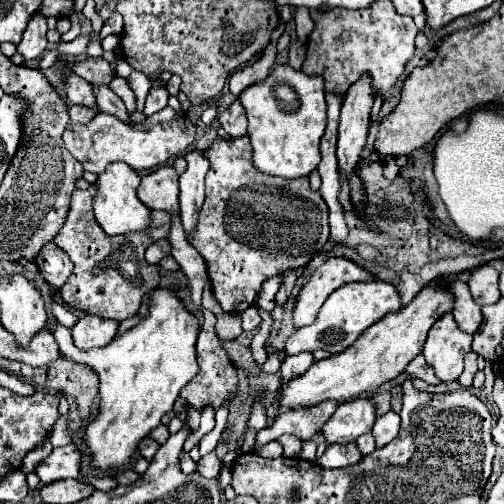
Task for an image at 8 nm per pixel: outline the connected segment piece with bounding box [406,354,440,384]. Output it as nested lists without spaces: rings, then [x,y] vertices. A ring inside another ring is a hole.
[[[422,354],[416,356],[416,358],[408,364],[406,374],[408,374],[410,378],[420,378],[420,380],[424,380],[424,382],[428,382],[428,384],[438,384],[438,382],[440,382],[438,376],[434,374],[434,370],[426,364],[426,360],[424,360]]]

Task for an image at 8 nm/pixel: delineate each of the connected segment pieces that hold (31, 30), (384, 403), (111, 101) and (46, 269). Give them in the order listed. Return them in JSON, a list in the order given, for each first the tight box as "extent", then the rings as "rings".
[{"extent":[18,12,46,60],"rings":[[[38,12],[28,22],[28,28],[24,30],[24,36],[18,44],[18,52],[24,56],[24,60],[36,60],[46,52],[46,18]]]},{"extent":[372,392,390,416],"rings":[[[388,392],[374,394],[372,398],[374,398],[374,402],[376,402],[376,414],[378,414],[378,416],[390,412],[390,394],[388,394]]]},{"extent":[94,86,132,124],"rings":[[[108,86],[94,88],[94,92],[96,92],[96,100],[98,100],[98,110],[100,110],[100,112],[114,114],[114,116],[118,116],[120,120],[126,120],[128,124],[132,124],[130,114],[126,112],[124,102],[122,102],[122,100],[120,100]]]},{"extent":[36,242,72,290],"rings":[[[48,242],[38,258],[36,258],[36,264],[44,276],[44,280],[54,288],[54,290],[60,290],[64,280],[70,276],[72,272],[72,262],[68,260],[68,256],[54,244],[54,242]]]}]

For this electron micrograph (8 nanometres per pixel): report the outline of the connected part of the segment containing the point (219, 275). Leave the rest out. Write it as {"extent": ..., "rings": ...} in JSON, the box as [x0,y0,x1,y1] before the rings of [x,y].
{"extent":[188,136,328,314],"rings":[[[248,136],[244,138],[216,138],[204,152],[210,170],[206,174],[206,200],[200,210],[198,232],[188,240],[206,260],[212,290],[224,312],[240,314],[250,308],[262,288],[262,282],[286,268],[304,268],[314,256],[324,250],[328,242],[328,206],[318,192],[312,192],[308,178],[274,178],[264,176],[252,164],[252,148]]]}

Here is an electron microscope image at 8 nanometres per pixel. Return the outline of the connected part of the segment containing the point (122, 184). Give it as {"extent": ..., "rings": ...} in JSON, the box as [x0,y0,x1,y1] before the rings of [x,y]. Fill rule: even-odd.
{"extent":[94,162,152,236],"rings":[[[114,162],[106,168],[104,174],[98,176],[98,194],[94,198],[94,216],[96,222],[102,226],[102,230],[108,236],[116,236],[116,234],[126,234],[126,232],[144,232],[150,228],[150,214],[152,210],[146,210],[144,204],[138,200],[138,184],[140,184],[140,176],[138,172],[134,172],[128,164],[122,162]]]}

